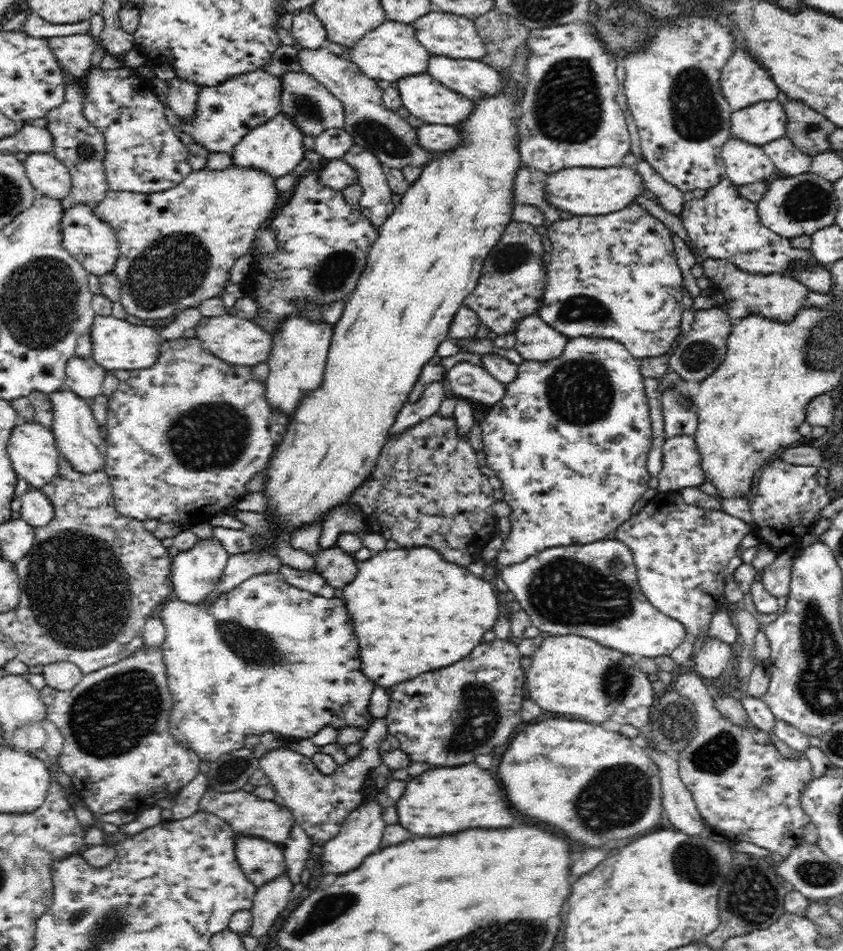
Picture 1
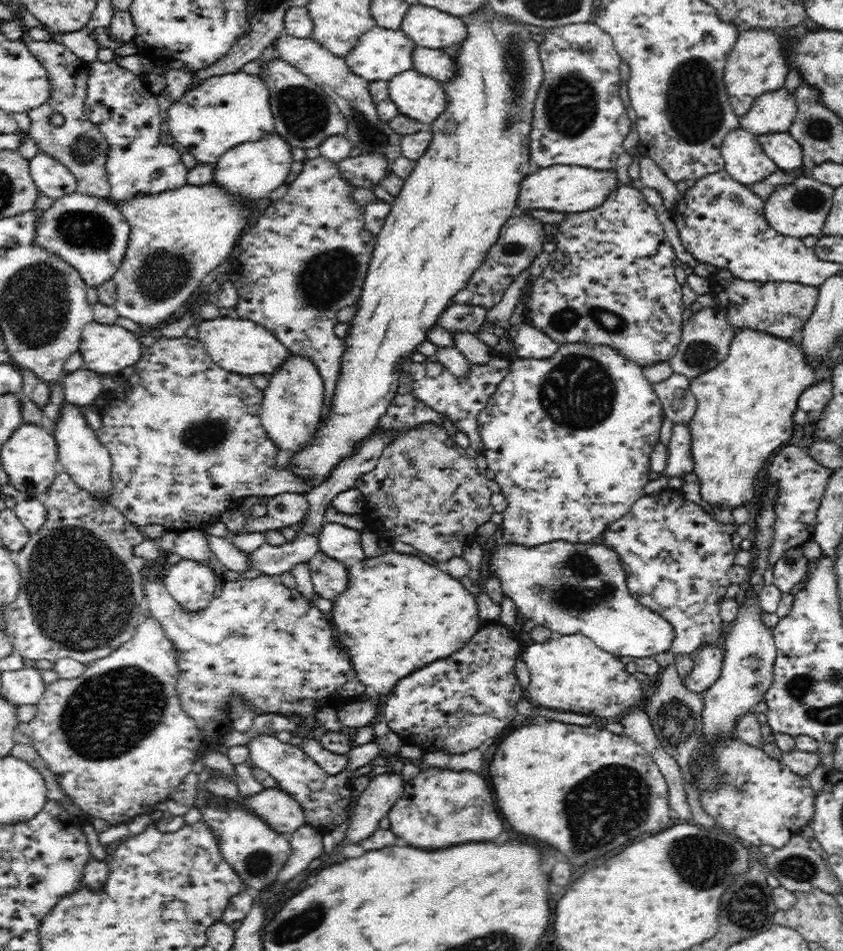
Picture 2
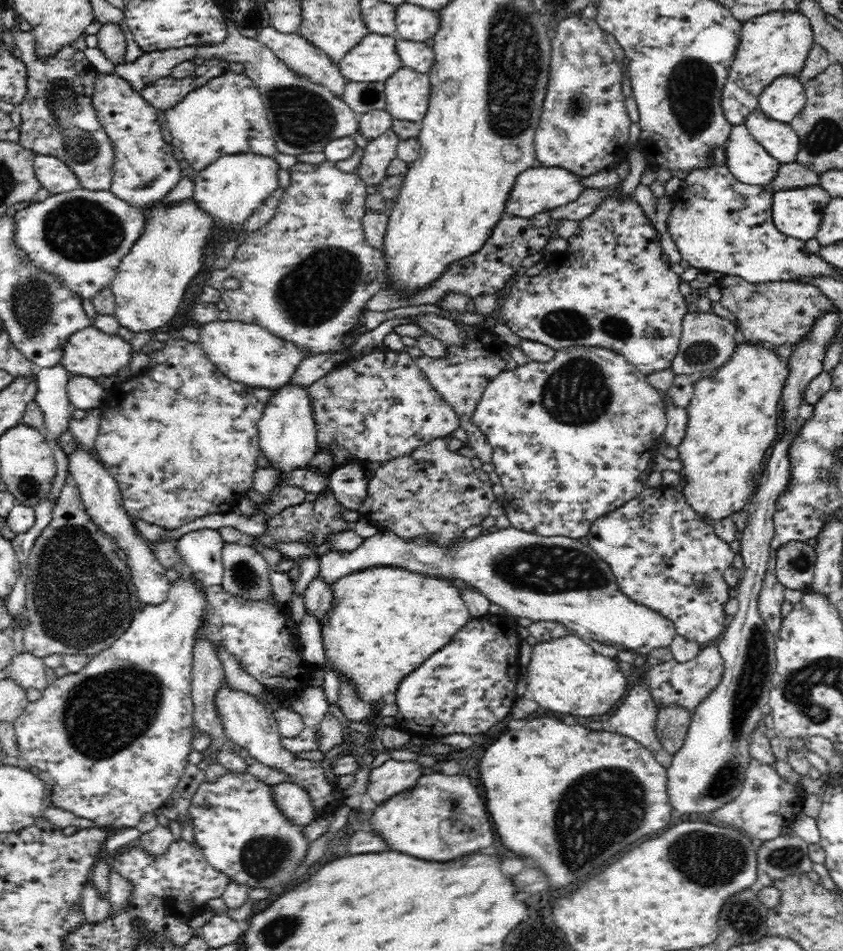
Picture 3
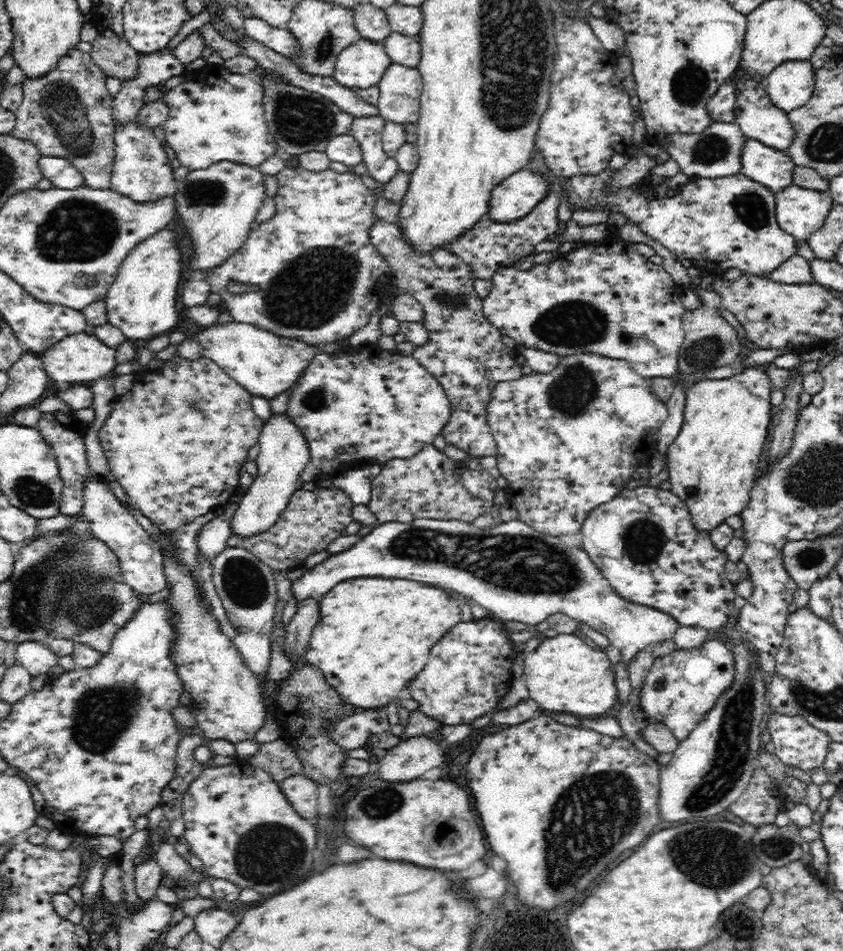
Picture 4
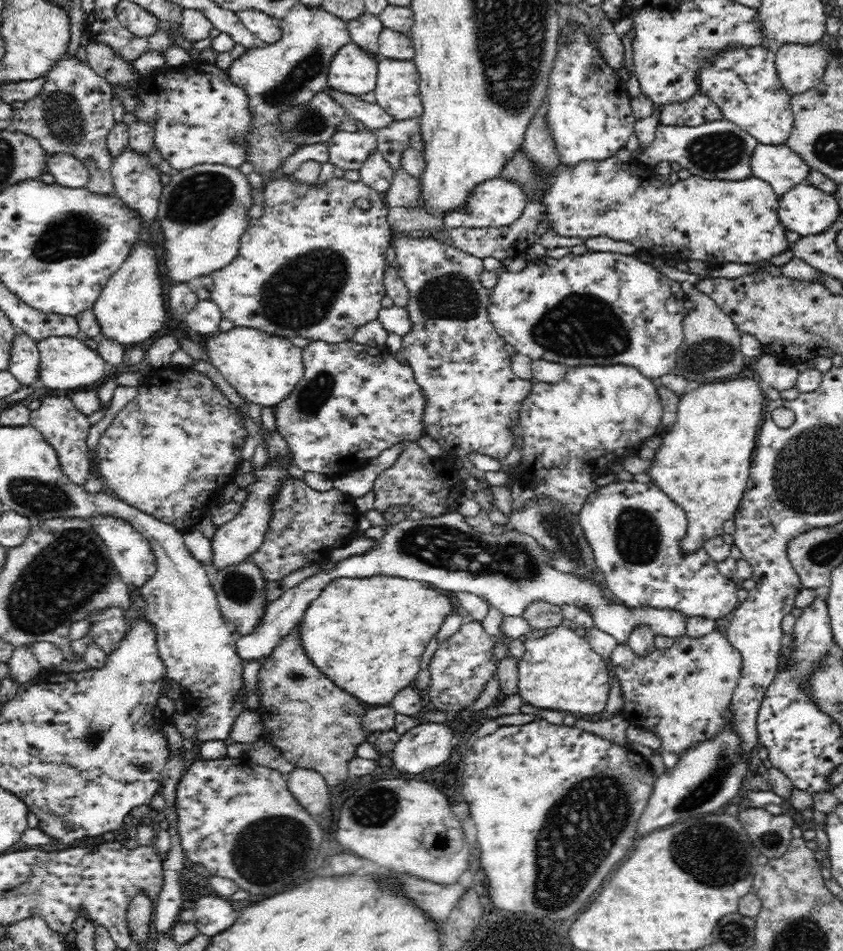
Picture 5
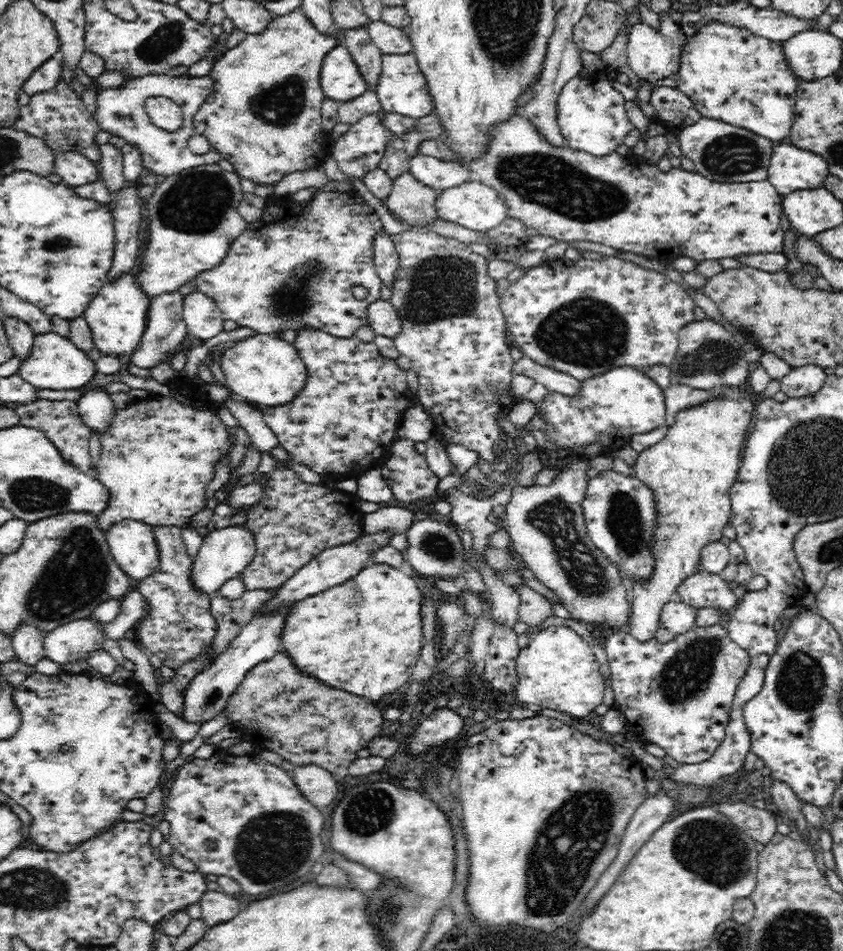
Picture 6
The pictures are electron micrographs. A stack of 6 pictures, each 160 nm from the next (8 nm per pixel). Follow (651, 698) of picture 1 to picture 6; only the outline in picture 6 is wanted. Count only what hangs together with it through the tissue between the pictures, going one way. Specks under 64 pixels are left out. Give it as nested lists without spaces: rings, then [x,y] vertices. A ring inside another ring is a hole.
[[[551,626],[535,633],[518,635],[520,654],[517,658],[516,698],[526,704],[537,704],[558,712],[567,712],[573,718],[588,716],[602,704],[604,677],[598,661],[586,638],[568,626]]]

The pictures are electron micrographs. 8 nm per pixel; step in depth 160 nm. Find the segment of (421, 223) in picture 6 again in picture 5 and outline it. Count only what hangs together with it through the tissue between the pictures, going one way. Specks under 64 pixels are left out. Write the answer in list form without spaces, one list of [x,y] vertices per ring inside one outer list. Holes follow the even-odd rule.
[[[402,167],[393,170],[392,184],[384,195],[385,203],[390,208],[423,206],[420,179],[408,174]]]

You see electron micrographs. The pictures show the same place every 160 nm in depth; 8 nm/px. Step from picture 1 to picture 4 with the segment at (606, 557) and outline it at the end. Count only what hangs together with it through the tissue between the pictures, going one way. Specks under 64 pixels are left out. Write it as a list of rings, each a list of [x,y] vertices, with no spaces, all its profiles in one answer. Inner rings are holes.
[[[420,518],[410,523],[388,522],[377,525],[350,549],[332,553],[315,567],[306,569],[300,575],[301,578],[292,583],[292,596],[297,598],[300,605],[306,600],[320,599],[340,582],[352,578],[378,578],[378,576],[406,578],[406,580],[434,584],[444,590],[454,590],[462,596],[468,596],[472,602],[480,604],[488,611],[494,612],[496,618],[504,622],[514,620],[542,628],[546,618],[556,613],[566,614],[578,622],[586,622],[592,630],[604,634],[621,652],[622,661],[614,664],[614,684],[618,693],[617,702],[623,706],[626,706],[633,689],[628,664],[634,658],[634,654],[650,648],[654,643],[672,639],[679,627],[673,615],[649,606],[636,605],[618,596],[584,549],[568,546],[559,537],[538,532],[518,518],[506,523],[498,521],[485,529],[477,528],[462,519]]]

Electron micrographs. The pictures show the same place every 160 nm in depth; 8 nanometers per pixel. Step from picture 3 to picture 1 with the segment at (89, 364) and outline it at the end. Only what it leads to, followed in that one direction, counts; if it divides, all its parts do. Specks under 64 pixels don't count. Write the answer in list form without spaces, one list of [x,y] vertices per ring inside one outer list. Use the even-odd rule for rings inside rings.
[[[111,314],[108,316],[96,315],[90,328],[92,337],[91,360],[96,361],[109,373],[115,370],[142,370],[150,367],[158,358],[159,344],[164,341],[154,327],[136,325]]]

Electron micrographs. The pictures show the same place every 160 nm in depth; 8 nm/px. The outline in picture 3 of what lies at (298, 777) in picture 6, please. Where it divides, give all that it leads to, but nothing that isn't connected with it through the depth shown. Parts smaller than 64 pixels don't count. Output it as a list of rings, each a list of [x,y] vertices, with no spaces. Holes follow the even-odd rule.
[[[282,782],[272,786],[273,798],[284,815],[298,826],[309,825],[316,817],[313,799],[300,783]]]

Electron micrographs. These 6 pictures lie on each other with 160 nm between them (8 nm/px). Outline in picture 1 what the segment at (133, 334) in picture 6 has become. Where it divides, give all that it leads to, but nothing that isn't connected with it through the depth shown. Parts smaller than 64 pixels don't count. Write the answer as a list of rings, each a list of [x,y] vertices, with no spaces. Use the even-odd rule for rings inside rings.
[[[230,166],[224,170],[210,170],[204,167],[203,169],[193,171],[180,184],[174,186],[173,189],[163,190],[162,192],[152,194],[115,192],[109,190],[101,200],[94,213],[100,215],[102,219],[106,219],[108,223],[112,223],[113,230],[116,230],[118,247],[120,254],[118,255],[113,273],[121,284],[119,304],[126,313],[136,316],[143,320],[158,320],[158,318],[168,318],[172,316],[176,310],[184,310],[192,307],[197,307],[202,301],[209,298],[218,297],[220,292],[223,292],[224,286],[228,286],[230,280],[230,270],[236,264],[238,258],[246,256],[250,251],[251,243],[254,242],[254,234],[261,228],[262,222],[266,222],[266,218],[270,218],[271,211],[274,210],[275,203],[278,202],[278,190],[274,183],[274,177],[266,176],[264,172],[257,170],[243,170]]]

